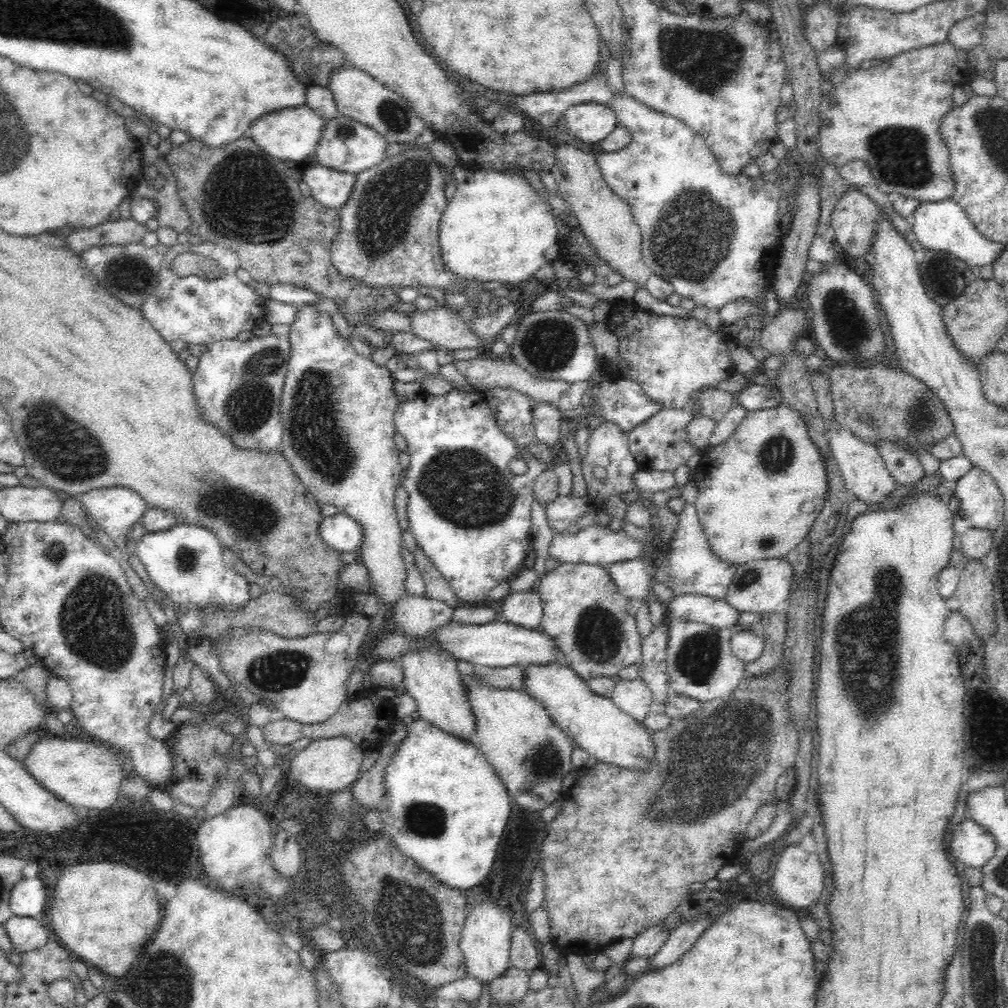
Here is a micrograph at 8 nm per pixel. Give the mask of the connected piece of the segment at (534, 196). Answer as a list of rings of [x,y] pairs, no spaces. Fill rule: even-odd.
[[[460,162],[451,171],[457,189],[442,213],[438,233],[442,261],[452,275],[470,281],[498,281],[505,286],[517,286],[531,278],[545,264],[554,263],[560,252],[560,225],[549,201],[522,174],[476,169]]]

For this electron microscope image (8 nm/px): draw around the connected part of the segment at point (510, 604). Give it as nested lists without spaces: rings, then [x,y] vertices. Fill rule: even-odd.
[[[536,589],[504,596],[500,620],[526,628],[536,628],[541,623],[542,617],[542,599]]]

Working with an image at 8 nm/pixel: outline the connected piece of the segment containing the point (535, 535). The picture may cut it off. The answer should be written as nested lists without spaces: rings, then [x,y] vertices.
[[[533,500],[530,512],[530,522],[532,525],[532,528],[530,528],[532,538],[531,544],[535,557],[534,565],[531,567],[540,578],[544,576],[547,571],[545,562],[549,557],[549,545],[553,540],[554,533],[548,526],[544,508],[536,500]]]

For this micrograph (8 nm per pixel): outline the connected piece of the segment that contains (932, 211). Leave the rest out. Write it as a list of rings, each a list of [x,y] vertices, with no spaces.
[[[944,198],[944,200],[936,200],[936,202],[918,202],[916,210],[912,214],[911,229],[920,244],[919,257],[930,251],[950,253],[953,258],[977,270],[978,267],[992,265],[992,262],[1000,256],[1006,247],[999,242],[986,239],[972,225],[972,221],[968,219],[968,215],[960,204],[952,201],[952,198]]]

